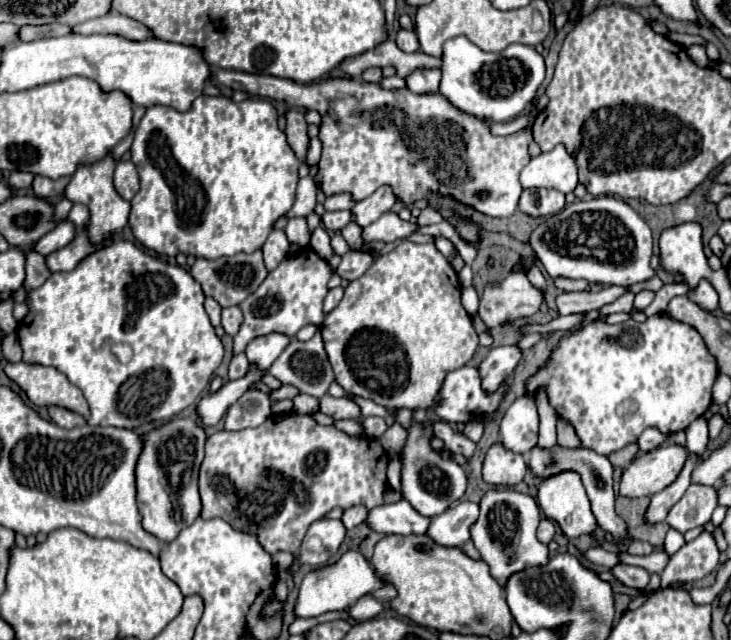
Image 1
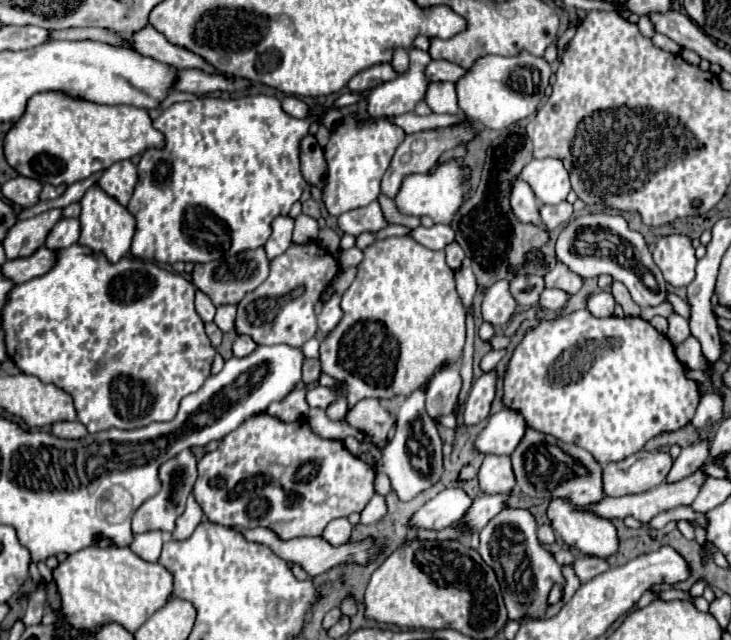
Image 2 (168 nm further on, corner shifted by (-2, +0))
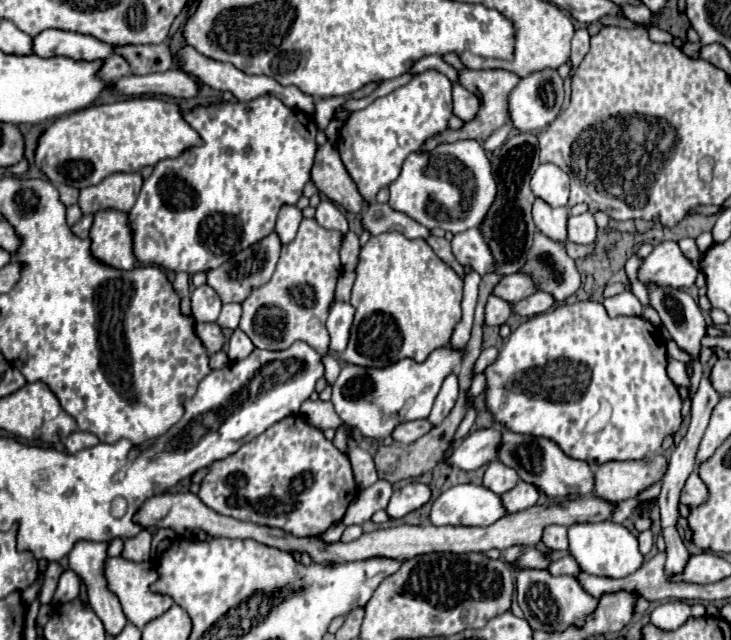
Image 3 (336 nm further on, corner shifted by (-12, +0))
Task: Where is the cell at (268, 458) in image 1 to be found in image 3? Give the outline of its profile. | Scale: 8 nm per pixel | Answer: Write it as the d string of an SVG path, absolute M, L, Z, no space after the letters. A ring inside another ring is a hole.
M288 416L272 424L254 440L242 444L236 454L214 462L200 482L198 498L214 512L232 516L236 520L282 528L284 532L294 536L320 536L332 524L342 520L356 494L358 488L352 476L350 460L330 440L326 440L318 428L302 420L302 416Z

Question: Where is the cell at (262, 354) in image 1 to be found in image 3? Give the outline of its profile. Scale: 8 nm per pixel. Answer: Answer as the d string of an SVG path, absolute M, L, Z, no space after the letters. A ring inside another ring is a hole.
M236 328L236 330L232 332L230 340L228 340L228 358L230 358L232 362L244 360L252 350L254 350L254 344L250 342L250 338L248 338L242 330Z

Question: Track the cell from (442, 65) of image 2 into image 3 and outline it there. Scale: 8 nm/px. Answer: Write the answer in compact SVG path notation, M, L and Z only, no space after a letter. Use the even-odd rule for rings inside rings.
M468 68L462 70L460 84L480 98L482 106L480 106L478 116L474 120L466 122L462 130L446 130L446 132L430 138L420 150L432 150L440 142L454 142L460 138L474 138L478 142L484 142L496 128L500 128L508 120L508 92L512 92L512 88L516 88L518 82L520 82L520 76L516 76L512 72L504 72L504 70L468 70Z

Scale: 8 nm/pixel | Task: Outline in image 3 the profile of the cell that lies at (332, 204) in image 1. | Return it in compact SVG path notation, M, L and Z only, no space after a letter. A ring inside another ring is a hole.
M426 70L406 86L376 98L364 110L356 110L340 130L338 152L360 194L372 202L380 188L396 180L410 152L420 150L428 138L448 130L450 116L452 82L436 70Z

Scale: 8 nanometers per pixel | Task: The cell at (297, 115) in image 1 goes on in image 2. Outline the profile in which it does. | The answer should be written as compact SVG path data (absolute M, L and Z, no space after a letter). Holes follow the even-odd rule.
M312 134L304 136L300 142L300 162L302 162L302 176L306 178L306 182L324 188L324 182L320 180L326 174L324 150L318 146Z

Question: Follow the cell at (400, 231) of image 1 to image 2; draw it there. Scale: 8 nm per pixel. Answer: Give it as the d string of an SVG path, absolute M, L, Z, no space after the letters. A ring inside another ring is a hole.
M434 224L434 226L430 226L430 228L426 228L426 226L416 226L416 228L410 230L410 236L412 236L418 244L422 244L422 246L426 246L426 248L432 248L432 250L444 250L444 246L454 240L454 232L452 232L452 228L446 226L446 224Z

